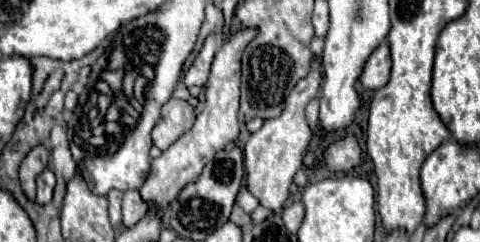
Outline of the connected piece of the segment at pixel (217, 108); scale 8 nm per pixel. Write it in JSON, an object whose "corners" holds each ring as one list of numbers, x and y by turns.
{"corners":[[239,27,235,33,225,37,223,45,215,53,213,65,211,65,211,75,205,85,205,109,197,115,193,127,179,137,167,151,163,151,161,157,153,159,151,173,145,179,141,187,141,195,147,201,153,201,153,205,159,205,167,209,167,205,179,195,181,187,185,187,189,181,195,181,209,163,217,151,221,151,227,143,235,141,239,137,239,121,237,121,237,111,239,111,239,85,241,85,241,55,249,41,257,35,257,27]]}

